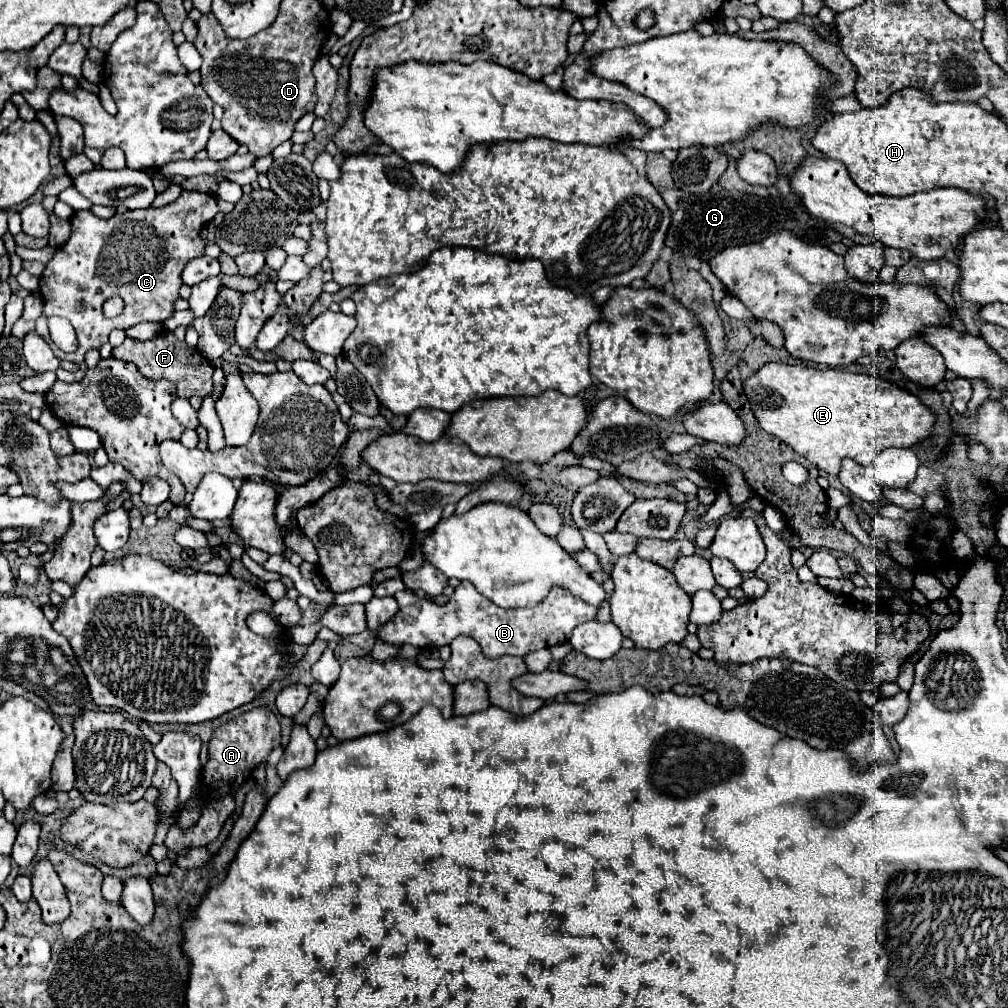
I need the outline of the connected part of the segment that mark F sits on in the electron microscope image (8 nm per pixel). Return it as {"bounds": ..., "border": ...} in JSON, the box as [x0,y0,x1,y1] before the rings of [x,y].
{"bounds":[112,331,212,399],"border":[[[162,331],[154,339],[148,341],[136,341],[126,337],[126,341],[120,347],[114,347],[112,355],[116,359],[134,363],[142,375],[148,379],[168,379],[176,385],[178,397],[190,399],[190,397],[208,397],[212,393],[212,363],[204,359],[198,349],[192,349],[186,345],[186,341],[178,341],[174,333]]]}

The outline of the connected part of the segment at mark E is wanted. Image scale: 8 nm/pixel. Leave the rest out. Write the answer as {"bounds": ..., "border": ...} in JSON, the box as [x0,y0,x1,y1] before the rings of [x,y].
{"bounds":[744,363,936,475],"border":[[[766,363],[760,371],[756,371],[750,379],[744,381],[744,391],[746,391],[746,397],[748,401],[752,403],[752,411],[760,423],[760,427],[766,431],[766,433],[772,433],[774,437],[786,441],[796,453],[800,453],[802,457],[806,457],[808,461],[812,461],[812,465],[816,465],[820,471],[828,473],[828,475],[838,475],[840,473],[840,465],[842,465],[842,459],[850,457],[854,459],[856,463],[860,465],[872,465],[874,457],[888,449],[888,447],[914,447],[918,445],[920,441],[924,441],[930,433],[932,433],[932,427],[936,423],[936,415],[912,393],[908,393],[906,389],[898,387],[898,385],[892,385],[884,379],[878,379],[874,375],[858,375],[858,373],[850,373],[850,371],[842,371],[842,369],[814,369],[814,367],[804,367],[804,365],[784,365],[784,363]]]}

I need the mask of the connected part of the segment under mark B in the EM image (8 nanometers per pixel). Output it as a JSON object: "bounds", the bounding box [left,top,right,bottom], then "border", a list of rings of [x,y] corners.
{"bounds":[374,581,598,657],"border":[[[460,581],[444,607],[428,599],[416,597],[408,589],[398,591],[394,599],[398,601],[400,609],[394,619],[386,621],[382,629],[374,633],[374,639],[396,647],[414,645],[418,649],[440,649],[442,645],[450,645],[452,639],[456,639],[458,635],[468,635],[480,643],[486,657],[524,657],[526,653],[564,643],[570,639],[574,627],[592,621],[598,615],[596,607],[566,593],[564,589],[552,589],[546,601],[542,601],[542,605],[536,605],[534,609],[502,609],[490,599],[482,597],[468,581]]]}

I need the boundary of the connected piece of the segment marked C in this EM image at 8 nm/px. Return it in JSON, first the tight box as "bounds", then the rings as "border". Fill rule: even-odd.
{"bounds":[36,191,218,363],"border":[[[182,191],[182,195],[156,209],[118,211],[112,219],[100,219],[92,211],[76,211],[70,217],[72,235],[56,249],[54,257],[42,271],[40,297],[44,313],[36,321],[42,339],[52,341],[46,319],[56,315],[72,323],[78,337],[78,351],[64,353],[48,343],[58,359],[82,363],[90,349],[100,349],[112,329],[128,329],[142,321],[166,321],[174,313],[174,301],[180,297],[182,269],[186,261],[204,255],[204,239],[200,231],[218,213],[218,203],[210,193]],[[110,295],[124,299],[124,311],[114,319],[104,319],[102,305]]]}

